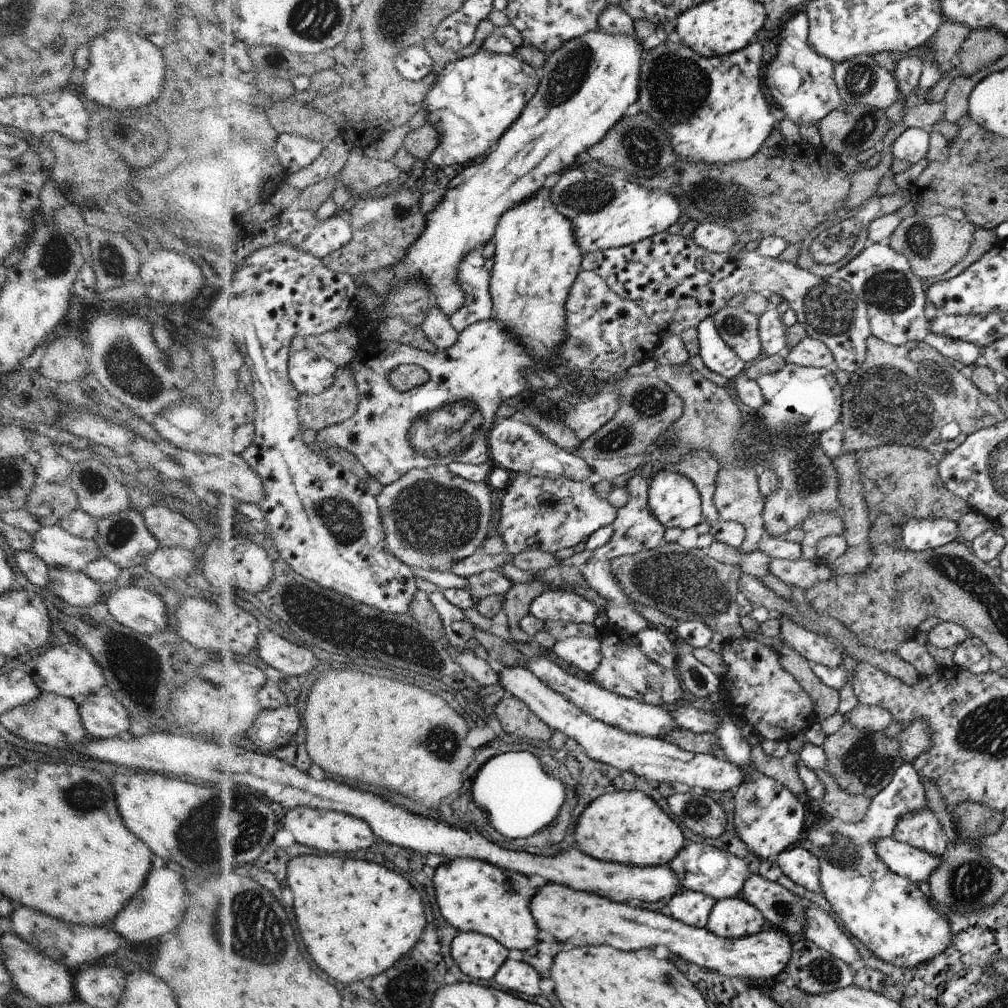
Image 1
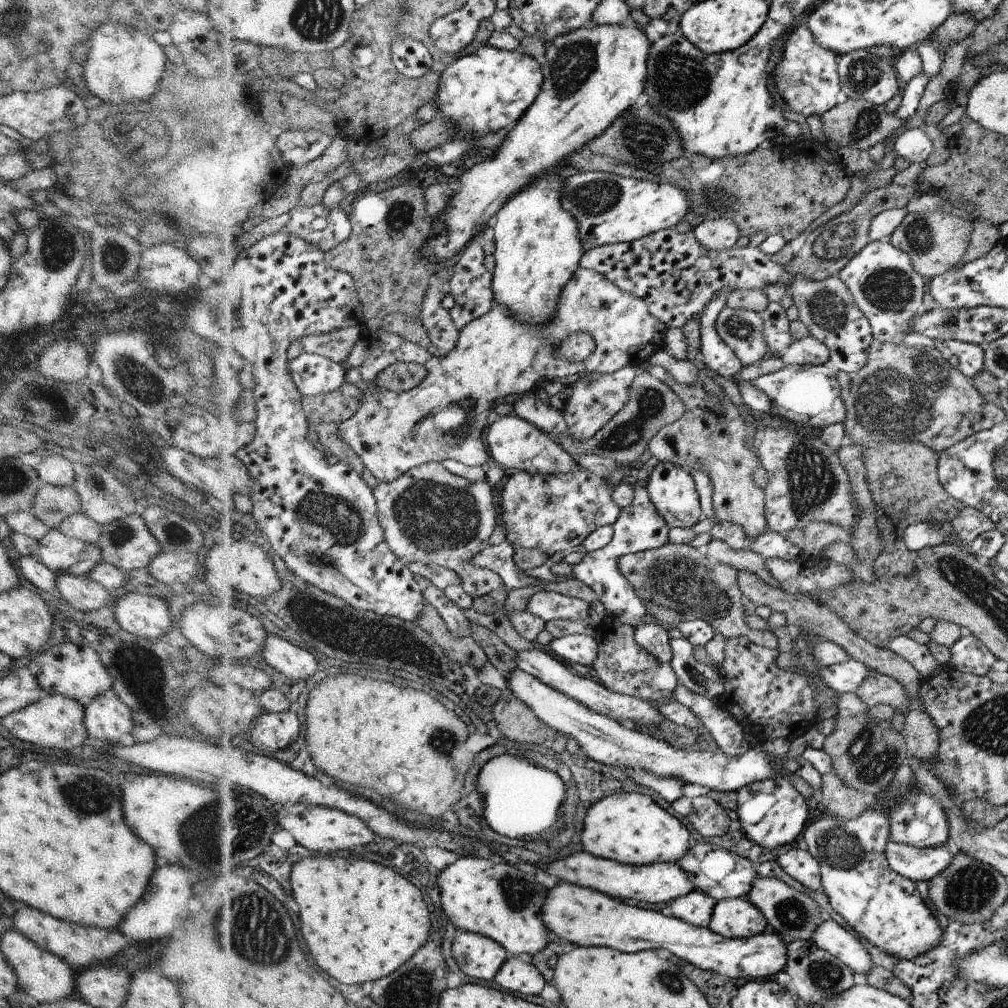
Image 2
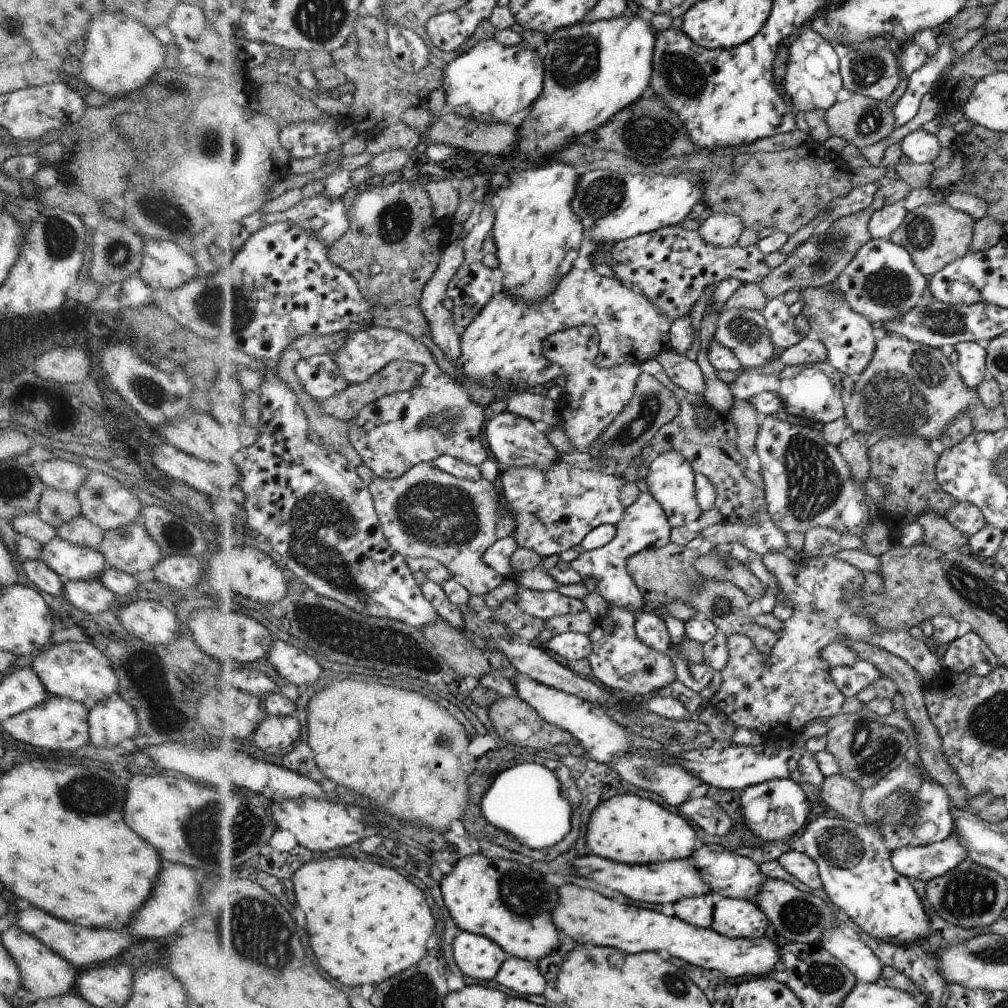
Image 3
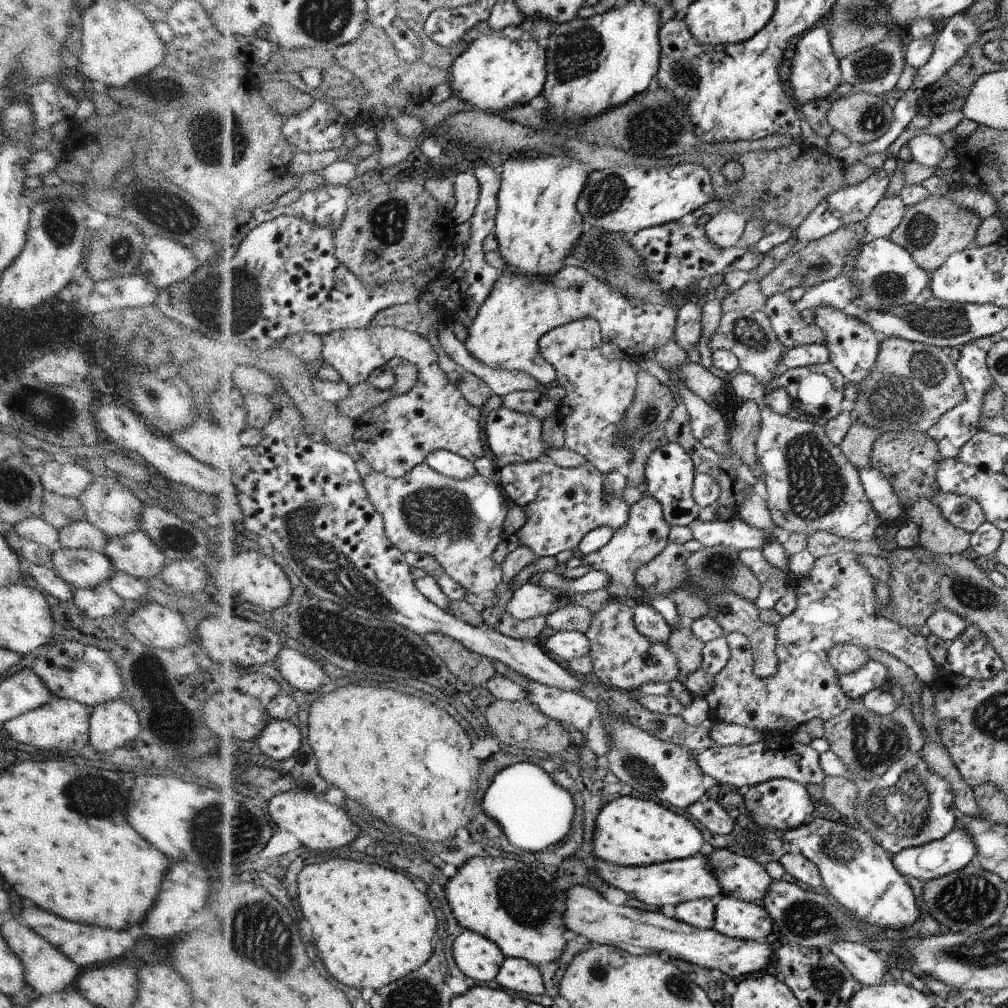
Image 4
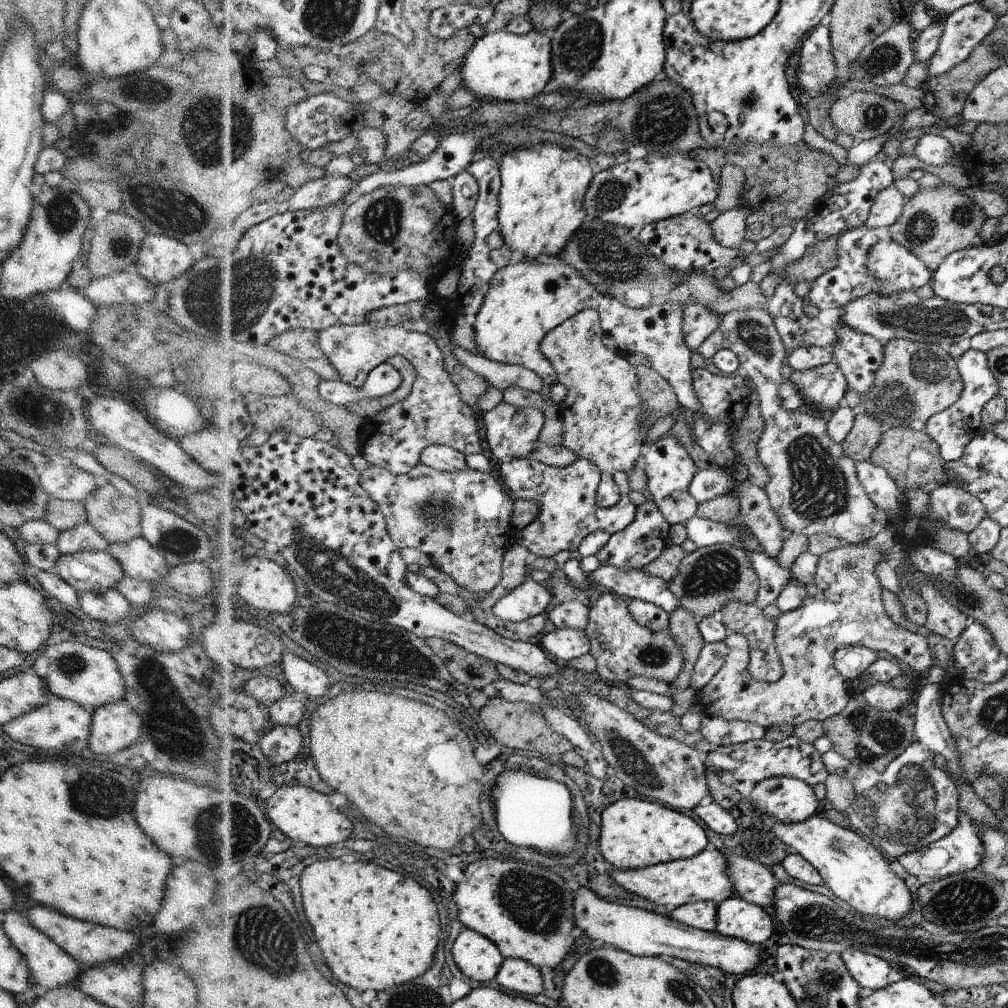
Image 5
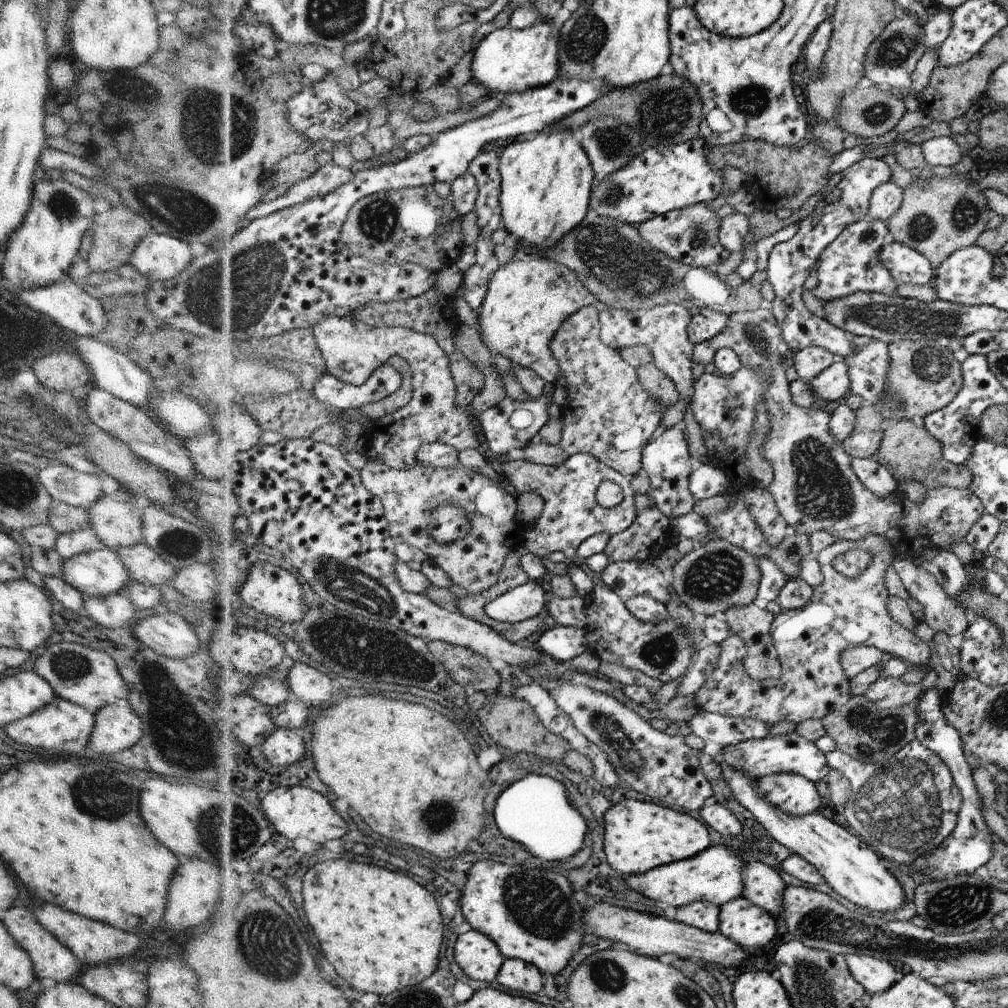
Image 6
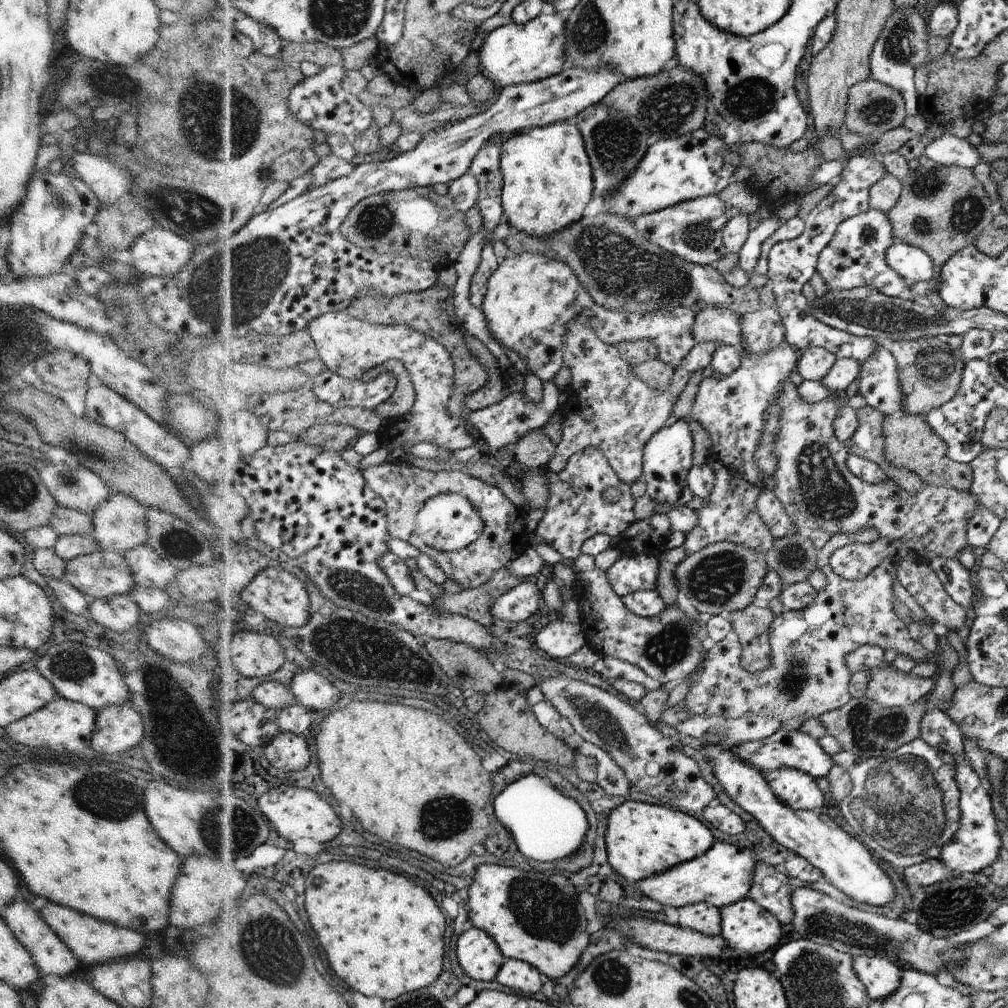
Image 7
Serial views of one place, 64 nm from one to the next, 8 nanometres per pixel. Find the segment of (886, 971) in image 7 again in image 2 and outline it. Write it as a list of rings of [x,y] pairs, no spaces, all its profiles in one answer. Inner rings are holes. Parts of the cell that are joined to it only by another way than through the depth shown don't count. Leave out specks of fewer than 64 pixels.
[[[829,916],[814,930],[811,941],[816,947],[841,959],[854,973],[866,976],[872,970],[872,966],[875,966],[859,936],[842,928]]]

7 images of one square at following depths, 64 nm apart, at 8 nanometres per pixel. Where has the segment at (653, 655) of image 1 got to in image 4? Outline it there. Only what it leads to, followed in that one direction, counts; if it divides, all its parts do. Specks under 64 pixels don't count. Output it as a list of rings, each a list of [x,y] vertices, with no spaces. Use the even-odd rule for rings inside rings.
[[[636,601],[632,605],[634,612],[634,628],[640,634],[646,635],[652,642],[668,644],[670,627],[664,617],[650,604],[642,604]]]

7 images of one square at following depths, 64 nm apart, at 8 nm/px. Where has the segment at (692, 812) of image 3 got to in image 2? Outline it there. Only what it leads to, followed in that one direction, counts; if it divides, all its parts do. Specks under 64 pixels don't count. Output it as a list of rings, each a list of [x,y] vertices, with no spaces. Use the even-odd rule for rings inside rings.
[[[708,794],[694,798],[683,795],[678,801],[672,802],[671,807],[682,822],[688,822],[706,838],[724,836],[728,832],[731,822],[726,809]]]

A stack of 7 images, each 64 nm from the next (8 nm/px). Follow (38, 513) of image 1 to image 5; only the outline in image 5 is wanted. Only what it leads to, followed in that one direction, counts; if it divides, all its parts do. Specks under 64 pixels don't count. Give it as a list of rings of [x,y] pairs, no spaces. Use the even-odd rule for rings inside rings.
[[[49,496],[44,520],[54,526],[58,532],[74,528],[87,521],[85,504],[82,501],[60,500],[60,498]]]

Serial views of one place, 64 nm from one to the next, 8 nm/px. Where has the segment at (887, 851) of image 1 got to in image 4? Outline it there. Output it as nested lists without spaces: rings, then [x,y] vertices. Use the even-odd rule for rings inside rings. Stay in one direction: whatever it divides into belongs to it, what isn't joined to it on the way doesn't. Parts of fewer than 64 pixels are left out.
[[[962,827],[955,828],[948,837],[929,842],[928,845],[912,847],[901,850],[894,855],[894,866],[906,874],[907,877],[918,878],[922,881],[932,881],[932,878],[944,877],[947,874],[962,870],[970,862],[975,861],[977,856],[977,845],[973,841],[973,835]]]

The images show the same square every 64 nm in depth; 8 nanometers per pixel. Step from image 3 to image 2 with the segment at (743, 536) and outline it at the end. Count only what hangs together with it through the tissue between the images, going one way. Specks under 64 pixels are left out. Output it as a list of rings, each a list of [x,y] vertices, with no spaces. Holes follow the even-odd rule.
[[[768,526],[764,534],[756,536],[756,538],[754,538],[754,540],[750,540],[750,542],[748,542],[747,536],[747,546],[749,550],[757,552],[758,554],[760,554],[760,556],[764,556],[764,558],[766,559],[778,558],[790,561],[799,558],[802,555],[802,550],[800,546],[795,546],[794,544],[792,544],[792,542],[786,540],[783,533],[774,532],[773,530],[770,530]]]

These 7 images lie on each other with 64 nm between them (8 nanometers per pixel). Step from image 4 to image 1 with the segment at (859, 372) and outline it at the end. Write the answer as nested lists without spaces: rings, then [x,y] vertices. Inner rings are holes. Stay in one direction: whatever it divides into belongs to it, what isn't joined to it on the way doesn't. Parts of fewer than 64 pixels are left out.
[[[662,231],[633,245],[584,254],[581,270],[601,275],[616,294],[637,302],[663,334],[680,335],[684,330],[700,325],[705,318],[712,317],[728,306],[729,301],[741,292],[765,295],[772,293],[780,294],[788,302],[796,321],[800,322],[800,326],[804,326],[808,337],[821,340],[833,351],[833,367],[844,372],[856,372],[866,358],[866,340],[872,335],[866,304],[856,295],[852,295],[851,286],[846,280],[832,275],[820,278],[796,266],[796,262],[760,256],[756,249],[713,253],[699,247],[691,236],[672,235]]]

